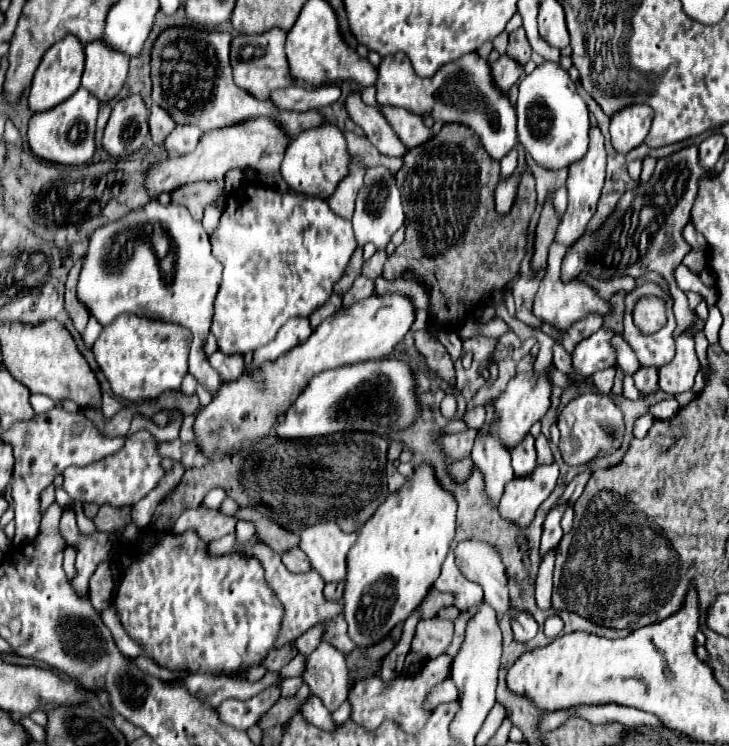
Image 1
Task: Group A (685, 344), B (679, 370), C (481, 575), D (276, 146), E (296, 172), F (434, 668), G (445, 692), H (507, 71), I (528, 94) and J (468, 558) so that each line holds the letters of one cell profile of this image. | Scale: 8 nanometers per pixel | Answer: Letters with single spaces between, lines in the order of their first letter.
A B
C J
D
E
F
G
H
I

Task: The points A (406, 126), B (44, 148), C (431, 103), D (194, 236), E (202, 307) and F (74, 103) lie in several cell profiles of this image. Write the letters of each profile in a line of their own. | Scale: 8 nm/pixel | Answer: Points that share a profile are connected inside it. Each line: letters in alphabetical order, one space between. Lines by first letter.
A
B F
C
D E

